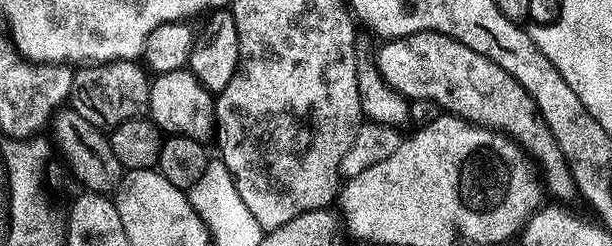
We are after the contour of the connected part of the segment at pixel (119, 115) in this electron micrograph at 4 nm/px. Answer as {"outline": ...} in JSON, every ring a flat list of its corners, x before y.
{"outline":[[120,60,87,64,74,71,69,106,85,120,89,120,89,124,107,132,120,126,125,120,144,117,148,113,150,91,148,71,138,61]]}

